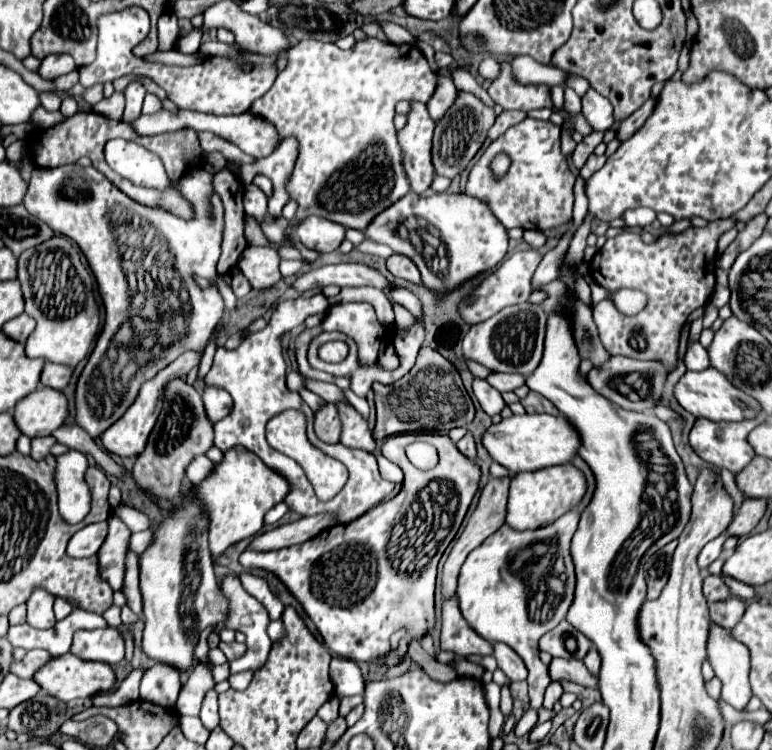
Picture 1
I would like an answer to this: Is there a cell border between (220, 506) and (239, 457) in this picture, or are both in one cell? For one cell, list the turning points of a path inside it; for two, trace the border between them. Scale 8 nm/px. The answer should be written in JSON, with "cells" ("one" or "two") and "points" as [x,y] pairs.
{"cells":"one","points":[[235,481]]}

